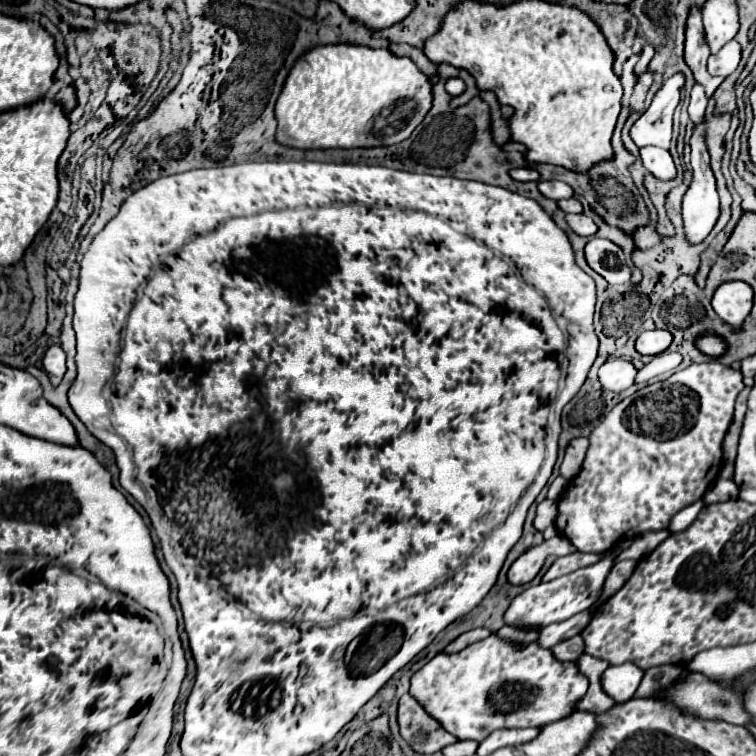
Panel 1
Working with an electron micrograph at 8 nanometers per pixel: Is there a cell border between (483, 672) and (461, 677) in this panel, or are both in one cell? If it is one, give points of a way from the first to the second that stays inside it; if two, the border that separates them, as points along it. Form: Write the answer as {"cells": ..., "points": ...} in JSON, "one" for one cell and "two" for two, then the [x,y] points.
{"cells":"one","points":[[472,676]]}

